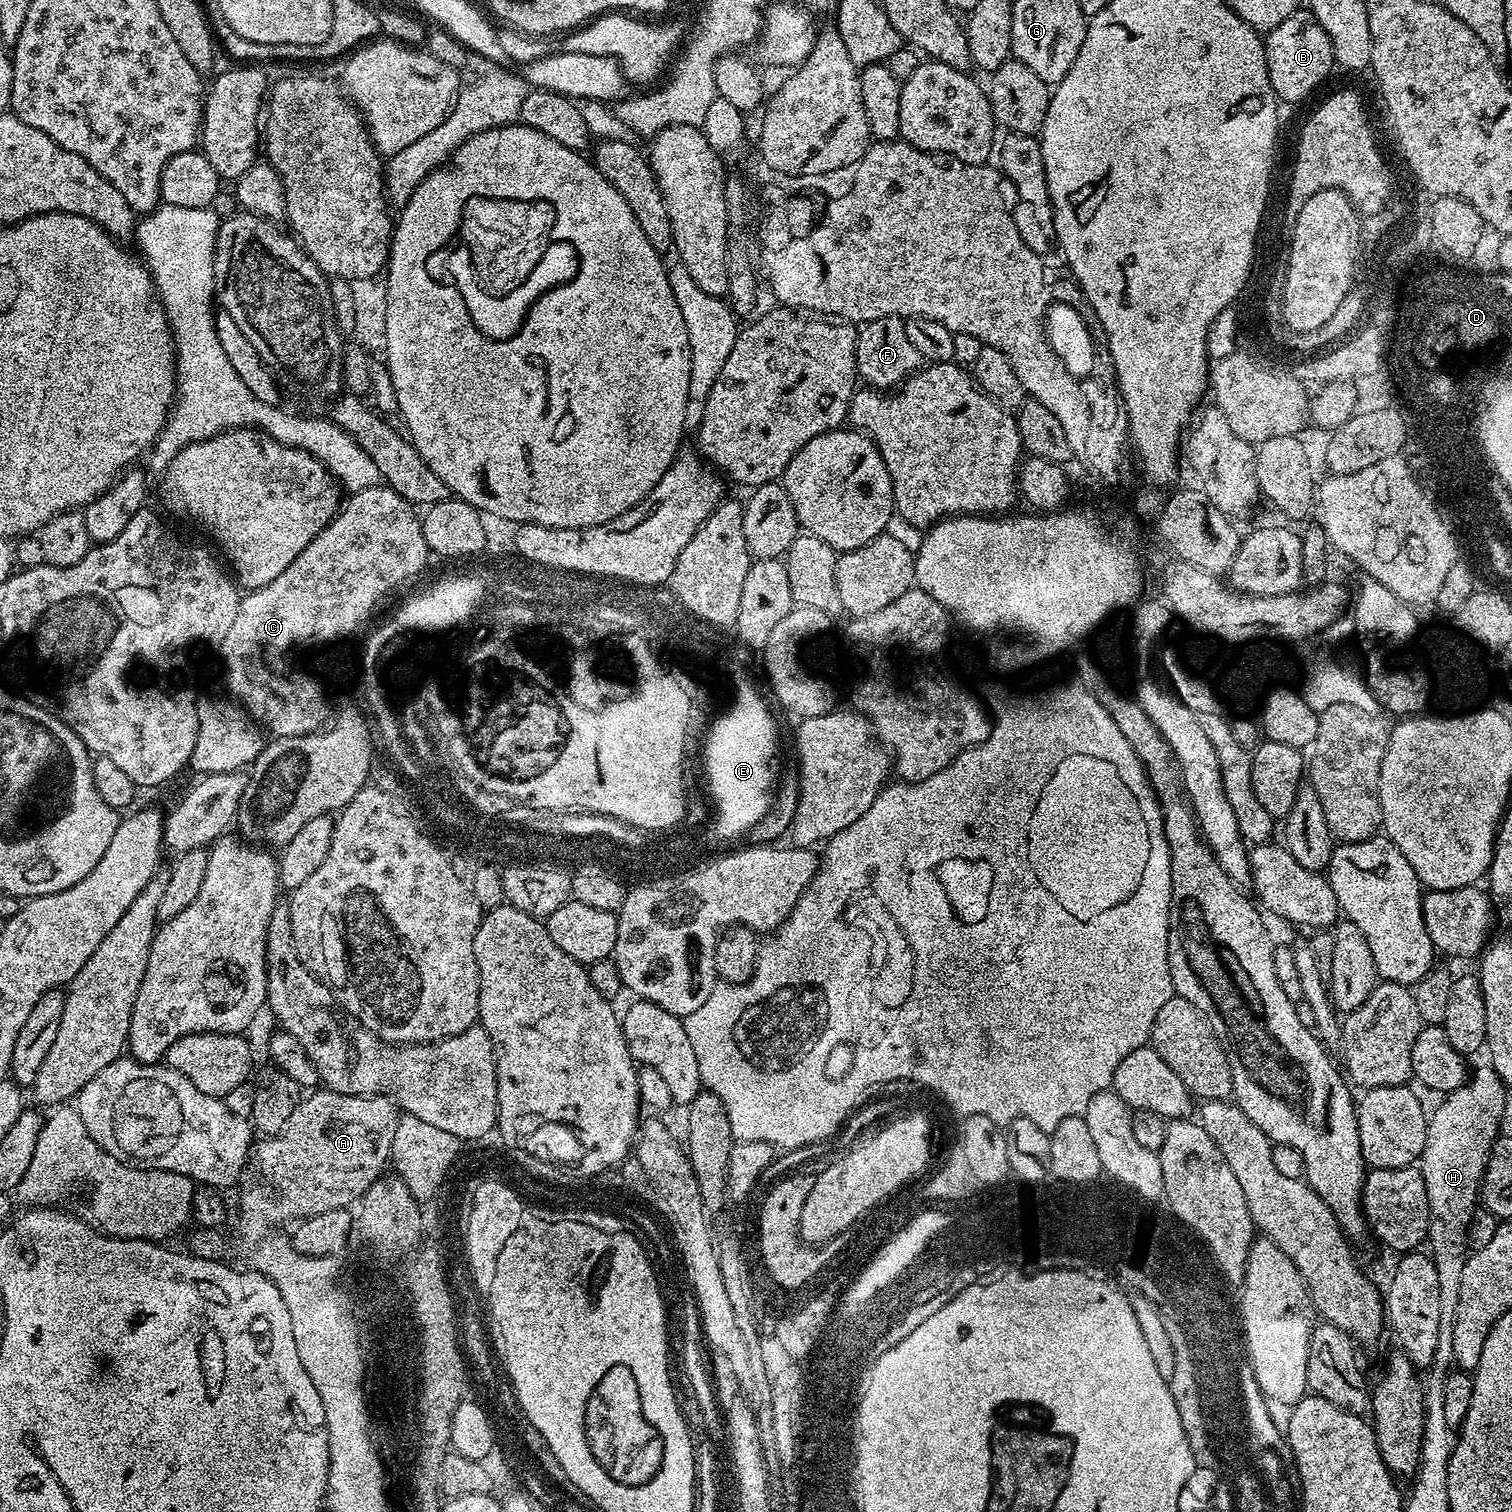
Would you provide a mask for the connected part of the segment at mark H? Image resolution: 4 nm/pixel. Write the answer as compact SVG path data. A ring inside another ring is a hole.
M1483 1066L1477 1072L1473 1071L1469 1075L1468 1079L1465 1080L1463 1086L1458 1090L1447 1093L1443 1097L1444 1100L1436 1109L1431 1109L1430 1115L1426 1120L1426 1131L1424 1133L1424 1149L1420 1155L1418 1161L1418 1167L1422 1178L1426 1182L1426 1198L1430 1202L1430 1226L1428 1227L1428 1238L1427 1243L1432 1244L1432 1249L1430 1249L1432 1261L1434 1266L1438 1270L1438 1303L1439 1303L1439 1317L1438 1317L1438 1350L1434 1350L1434 1358L1432 1359L1431 1371L1433 1373L1440 1372L1443 1368L1445 1370L1451 1369L1453 1367L1454 1361L1452 1359L1452 1351L1454 1350L1454 1318L1456 1317L1456 1311L1458 1310L1458 1293L1462 1291L1462 1266L1466 1259L1466 1245L1468 1242L1468 1223L1470 1218L1478 1210L1478 1201L1480 1200L1480 1184L1484 1181L1484 1167L1488 1161L1488 1155L1492 1149L1492 1143L1495 1142L1497 1136L1501 1135L1502 1128L1500 1128L1500 1119L1504 1116L1504 1092L1506 1092L1506 1086L1498 1078L1498 1074L1490 1066Z

